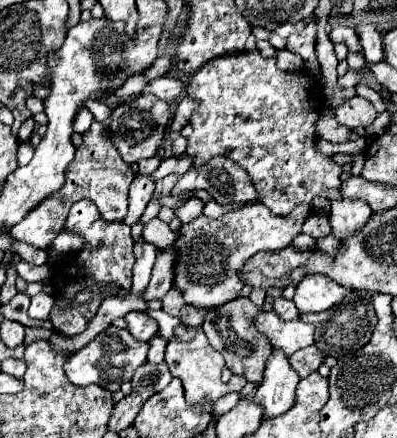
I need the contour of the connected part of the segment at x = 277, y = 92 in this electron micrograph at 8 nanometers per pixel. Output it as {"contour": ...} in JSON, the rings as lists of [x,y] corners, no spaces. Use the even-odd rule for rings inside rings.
{"contour":[[[255,51],[255,53],[241,53],[241,55],[233,55],[233,57],[217,57],[217,59],[213,59],[213,61],[205,63],[205,65],[191,77],[191,81],[189,81],[189,85],[187,85],[187,95],[189,95],[191,99],[197,99],[197,101],[199,101],[199,107],[193,111],[193,117],[189,119],[189,123],[191,123],[191,127],[193,127],[193,135],[189,137],[189,145],[187,145],[187,153],[195,157],[195,167],[201,167],[201,165],[209,163],[209,159],[215,157],[215,155],[225,155],[225,157],[233,159],[237,165],[241,165],[241,167],[249,173],[249,177],[251,177],[251,181],[253,181],[253,185],[255,185],[255,189],[257,189],[257,193],[259,193],[259,203],[263,203],[263,205],[265,205],[271,213],[275,213],[275,215],[289,215],[289,211],[291,211],[295,205],[299,205],[299,203],[311,205],[313,197],[323,197],[323,199],[329,199],[329,201],[343,199],[343,197],[341,197],[341,191],[339,191],[339,187],[341,187],[341,179],[339,179],[339,177],[341,177],[341,173],[343,173],[341,167],[335,165],[329,157],[325,157],[325,155],[321,155],[321,153],[315,151],[317,135],[315,135],[313,123],[315,123],[315,119],[319,117],[319,113],[321,113],[321,109],[323,109],[323,95],[321,95],[321,85],[319,85],[311,75],[307,75],[307,73],[303,73],[303,71],[295,71],[295,73],[291,73],[291,71],[281,71],[281,69],[275,65],[275,59],[265,59],[259,51]]]}

